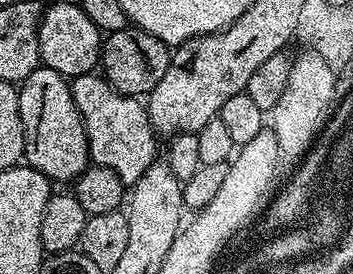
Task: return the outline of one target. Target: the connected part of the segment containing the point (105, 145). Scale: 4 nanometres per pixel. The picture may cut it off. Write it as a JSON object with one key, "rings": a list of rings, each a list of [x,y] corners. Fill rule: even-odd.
{"rings":[[[102,74],[77,75],[70,80],[71,92],[73,93],[73,105],[77,105],[77,113],[81,113],[85,133],[87,134],[87,148],[91,154],[90,162],[96,167],[113,169],[117,177],[125,185],[134,185],[149,169],[149,165],[156,162],[155,139],[157,132],[151,125],[151,118],[147,116],[146,106],[134,95],[123,95],[117,89],[108,85]]]}

